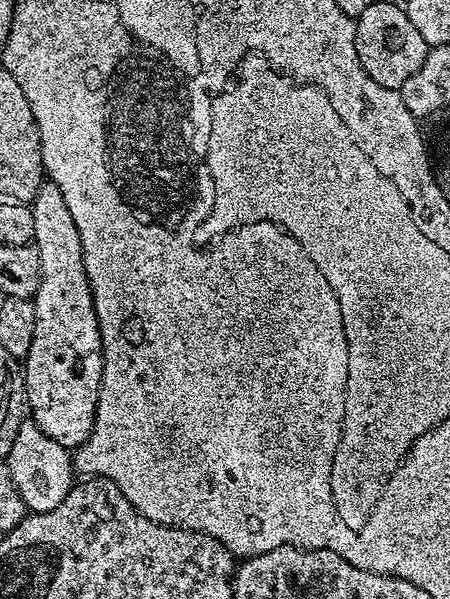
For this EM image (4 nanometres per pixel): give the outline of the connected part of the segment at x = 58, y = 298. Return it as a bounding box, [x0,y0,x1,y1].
[23,180,103,451]

